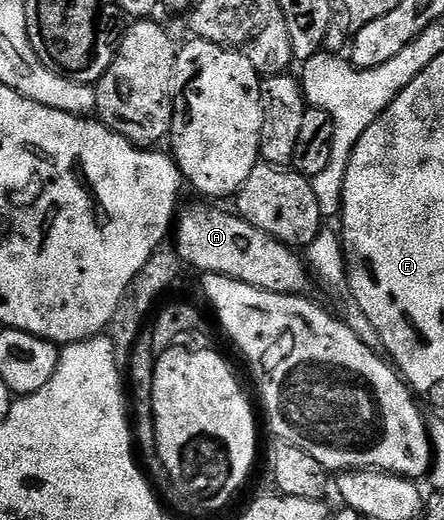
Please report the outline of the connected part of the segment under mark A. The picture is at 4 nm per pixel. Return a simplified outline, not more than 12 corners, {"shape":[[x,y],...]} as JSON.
{"shape":[[190,205],[173,248],[183,266],[302,295],[308,266],[237,212]]}

